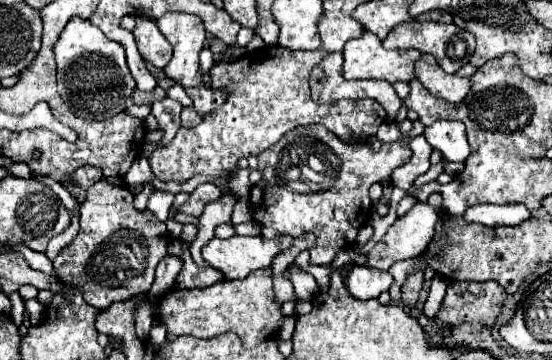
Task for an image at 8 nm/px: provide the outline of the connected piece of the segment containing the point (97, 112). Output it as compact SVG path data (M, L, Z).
M74 17L54 45L54 55L58 63L58 93L74 115L102 121L124 111L126 99L134 93L136 83L126 67L126 55L120 43L108 39L88 19Z

